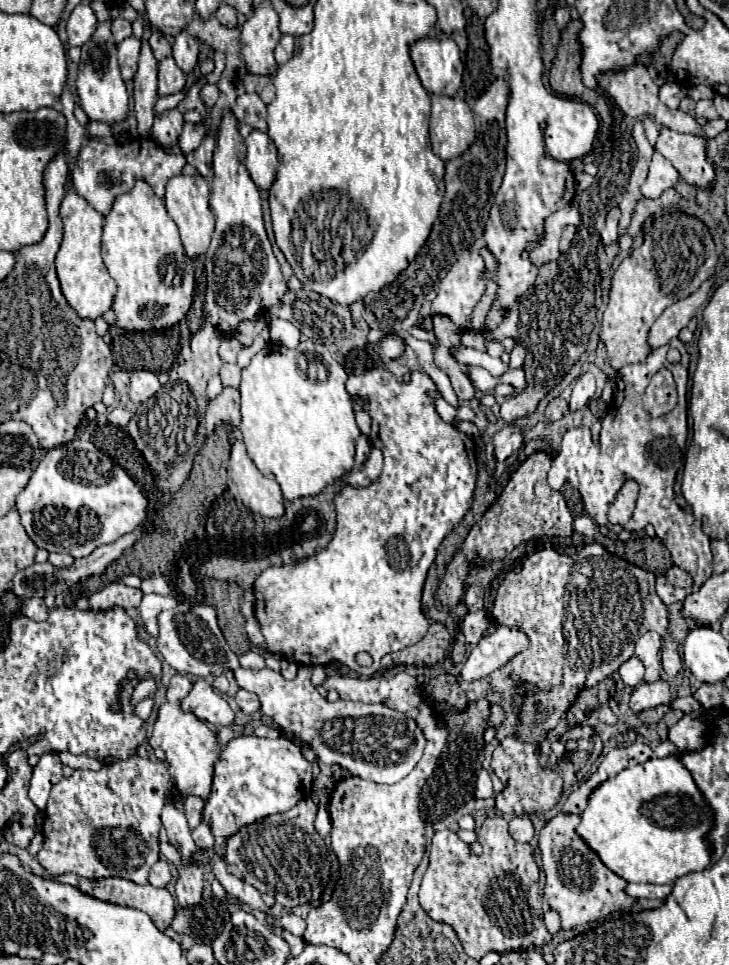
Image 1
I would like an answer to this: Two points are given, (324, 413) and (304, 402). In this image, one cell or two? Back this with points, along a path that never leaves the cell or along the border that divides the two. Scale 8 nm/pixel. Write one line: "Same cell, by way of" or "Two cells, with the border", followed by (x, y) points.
Same cell, by way of (311, 410)

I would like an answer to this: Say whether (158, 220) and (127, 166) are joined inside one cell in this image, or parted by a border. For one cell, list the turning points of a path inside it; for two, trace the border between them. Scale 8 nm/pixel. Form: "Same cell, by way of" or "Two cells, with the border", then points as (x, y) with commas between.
Two cells, with the border (105, 216), (112, 208), (113, 202), (120, 195), (129, 193), (129, 190), (132, 190), (139, 180), (146, 181), (158, 197), (164, 198)

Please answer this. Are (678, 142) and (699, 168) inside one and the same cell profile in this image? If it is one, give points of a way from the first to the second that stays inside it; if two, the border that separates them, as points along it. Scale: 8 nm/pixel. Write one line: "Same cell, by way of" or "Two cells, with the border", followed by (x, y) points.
Same cell, by way of (682, 159)

